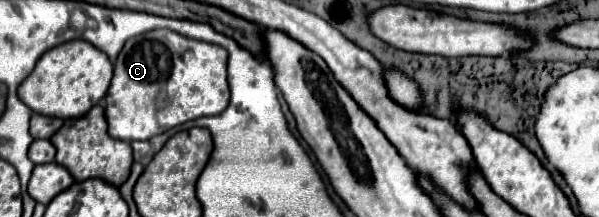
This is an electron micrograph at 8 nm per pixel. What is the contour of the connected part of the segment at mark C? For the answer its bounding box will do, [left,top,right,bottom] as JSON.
[105,28,229,140]

